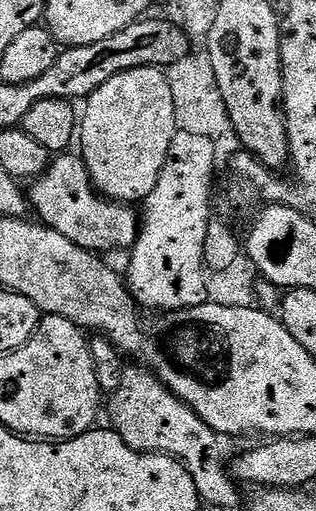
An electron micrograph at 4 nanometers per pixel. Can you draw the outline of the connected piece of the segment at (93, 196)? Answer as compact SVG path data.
M78 152L58 154L47 170L34 178L30 185L29 205L33 213L35 209L34 216L57 231L57 235L65 235L69 243L77 243L77 247L89 249L96 255L107 255L110 249L130 250L138 239L140 214L130 204L103 196L95 188L86 163Z

